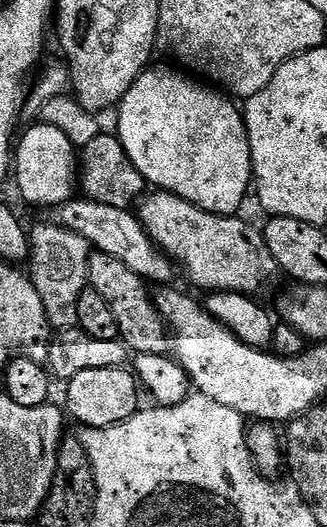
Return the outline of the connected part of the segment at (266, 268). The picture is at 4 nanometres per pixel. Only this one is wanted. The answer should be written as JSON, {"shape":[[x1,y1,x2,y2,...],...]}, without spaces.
{"shape":[[152,193,139,204,138,218,140,224,148,230,148,236,156,242,156,246,168,256,169,259,184,266,188,279,196,287,201,287,204,293,213,291,236,291,239,295,255,296,275,275,278,268,270,249,264,240,263,230,259,226,251,227,246,220,236,215,215,215,203,211,177,195,167,193]]}

